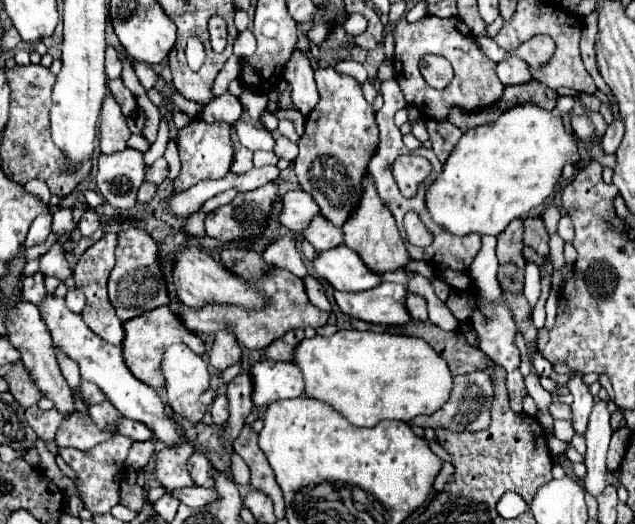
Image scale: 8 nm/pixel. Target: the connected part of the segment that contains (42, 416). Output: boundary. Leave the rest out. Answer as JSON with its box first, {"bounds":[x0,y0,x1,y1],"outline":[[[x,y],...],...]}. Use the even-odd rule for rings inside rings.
{"bounds":[25,405,65,441],"outline":[[[37,405],[33,409],[27,409],[25,415],[27,415],[27,423],[33,427],[37,439],[45,439],[45,441],[55,439],[55,433],[57,433],[61,421],[65,419],[57,409],[43,411]]]}

